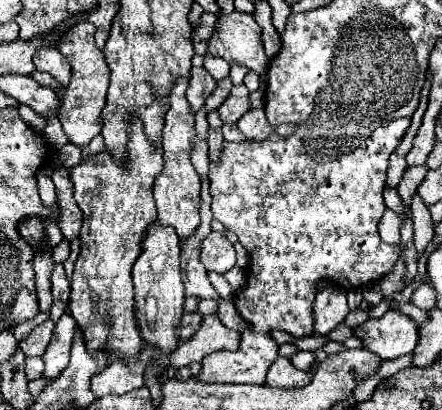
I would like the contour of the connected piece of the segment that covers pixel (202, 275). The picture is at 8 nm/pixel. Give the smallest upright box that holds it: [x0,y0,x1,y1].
[181,177,219,299]

